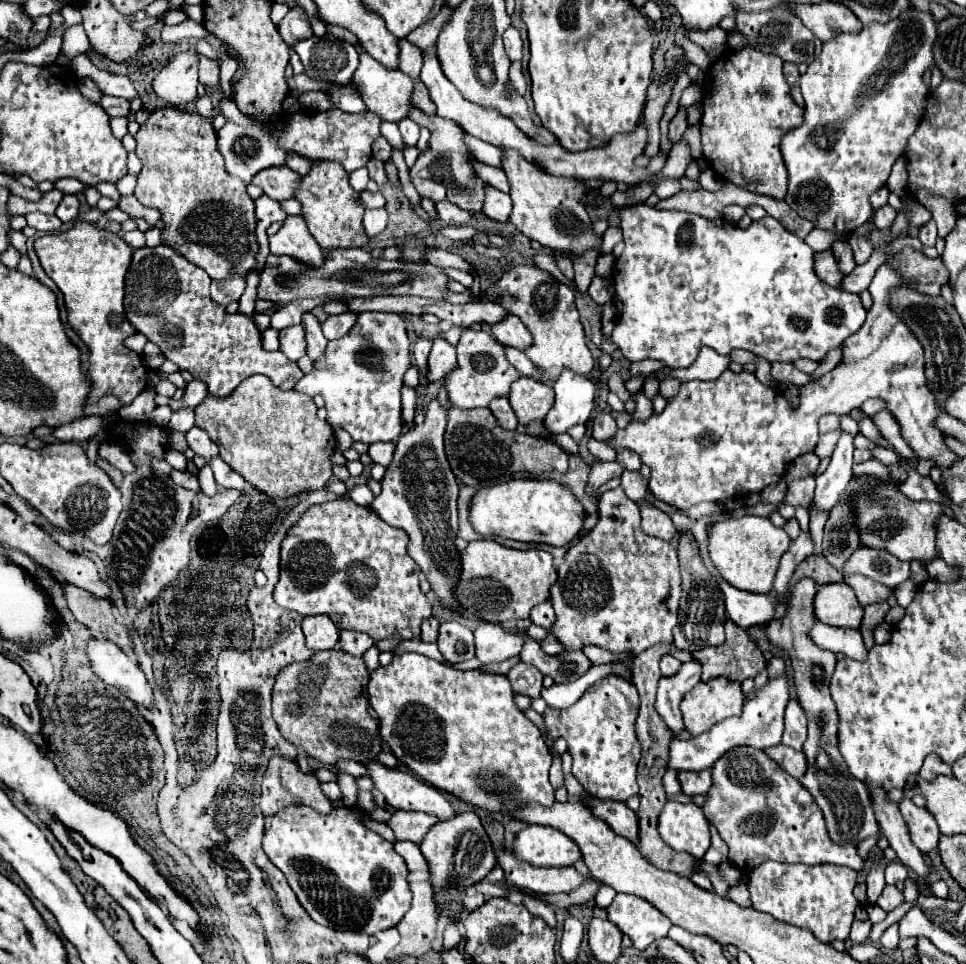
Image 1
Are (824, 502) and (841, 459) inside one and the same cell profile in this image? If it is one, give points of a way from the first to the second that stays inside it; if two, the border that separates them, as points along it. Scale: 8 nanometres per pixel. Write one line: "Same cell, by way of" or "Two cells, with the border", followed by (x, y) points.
Same cell, by way of (836, 484)

